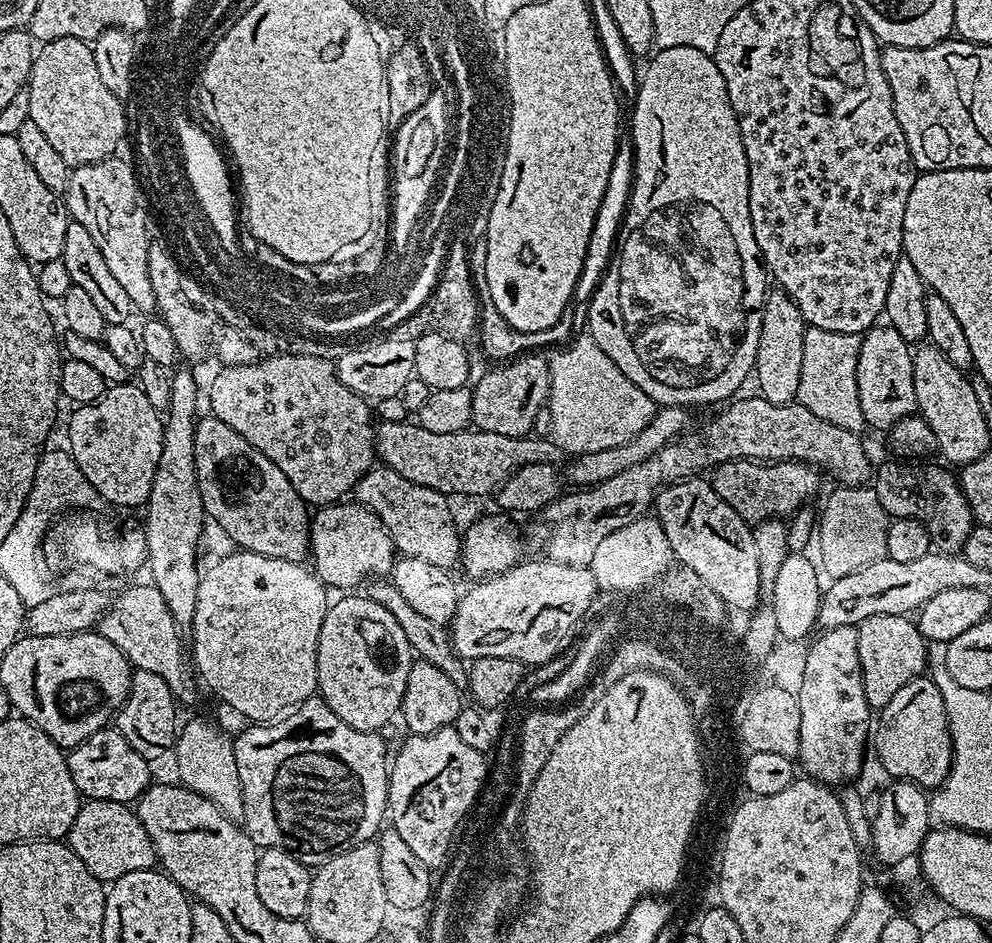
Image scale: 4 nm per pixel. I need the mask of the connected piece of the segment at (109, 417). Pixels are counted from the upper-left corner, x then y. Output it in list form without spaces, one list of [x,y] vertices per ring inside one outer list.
[[[132,383],[105,387],[104,393],[93,404],[82,404],[75,409],[69,422],[70,453],[78,469],[104,499],[105,505],[139,509],[150,498],[150,488],[162,453],[164,420],[146,398],[144,388]]]

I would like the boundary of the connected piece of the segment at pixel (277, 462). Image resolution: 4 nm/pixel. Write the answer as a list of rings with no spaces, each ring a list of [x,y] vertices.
[[[277,355],[268,356],[263,360],[255,360],[251,364],[230,364],[221,367],[220,370],[213,378],[208,390],[211,413],[220,421],[226,422],[226,426],[230,426],[230,430],[242,434],[242,438],[246,442],[250,442],[250,446],[254,446],[254,450],[266,454],[266,458],[270,458],[270,462],[274,462],[274,466],[278,466],[278,470],[282,470],[282,474],[286,474],[286,478],[290,478],[290,486],[294,486],[294,490],[298,490],[298,494],[304,499],[305,504],[323,506],[343,501],[347,497],[344,495],[347,492],[349,495],[355,489],[356,483],[377,463],[376,428],[374,423],[372,424],[372,420],[374,421],[373,409],[370,407],[369,401],[365,400],[363,396],[354,394],[354,390],[342,386],[336,373],[336,366],[322,364],[320,359],[315,360],[313,357]]]

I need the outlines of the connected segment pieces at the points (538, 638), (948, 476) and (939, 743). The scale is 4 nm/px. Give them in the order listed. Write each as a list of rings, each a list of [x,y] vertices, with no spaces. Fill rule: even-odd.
[[[547,558],[527,560],[515,564],[510,570],[481,579],[476,582],[480,584],[461,595],[456,616],[450,623],[452,645],[460,656],[469,661],[478,658],[514,658],[522,665],[535,666],[550,662],[550,658],[562,654],[562,650],[573,647],[598,595],[591,567],[566,566]]]
[[[894,458],[875,469],[872,489],[883,510],[891,519],[914,518],[922,522],[933,543],[943,555],[957,555],[965,544],[975,517],[962,494],[959,479],[947,467],[926,462],[903,462]]]
[[[927,675],[914,678],[910,682],[906,682],[906,686],[902,686],[902,690],[898,690],[898,694],[894,694],[894,698],[890,698],[890,702],[886,702],[884,708],[879,709],[878,719],[874,724],[874,748],[876,744],[876,752],[880,755],[880,764],[886,771],[896,780],[909,780],[912,784],[917,784],[919,788],[925,790],[935,790],[943,784],[944,779],[948,776],[948,771],[952,766],[952,735],[950,734],[950,722],[946,718],[946,702],[942,698],[942,690],[938,690],[938,686]]]

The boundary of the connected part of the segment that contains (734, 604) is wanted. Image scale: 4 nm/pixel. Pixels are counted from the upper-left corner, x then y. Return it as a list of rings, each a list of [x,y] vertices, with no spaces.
[[[707,479],[679,480],[676,484],[661,487],[654,501],[654,516],[666,534],[666,542],[670,542],[673,557],[679,563],[690,566],[718,597],[725,600],[729,609],[736,611],[737,608],[748,614],[760,604],[758,550],[754,550],[752,528],[718,496]]]

